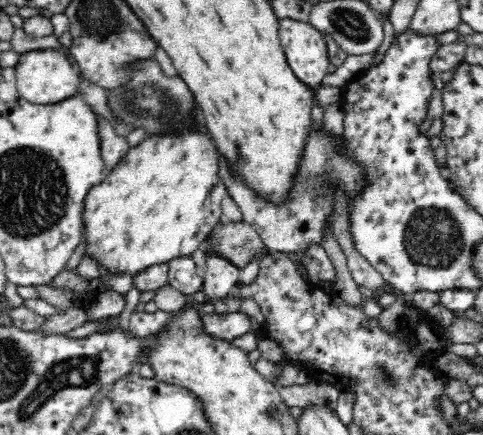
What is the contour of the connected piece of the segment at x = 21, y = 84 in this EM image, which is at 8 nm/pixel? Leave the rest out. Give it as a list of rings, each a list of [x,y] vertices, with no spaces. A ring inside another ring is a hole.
[[[37,50],[20,54],[16,63],[16,87],[23,99],[31,103],[49,104],[67,100],[78,94],[78,72],[72,62],[56,50]]]

